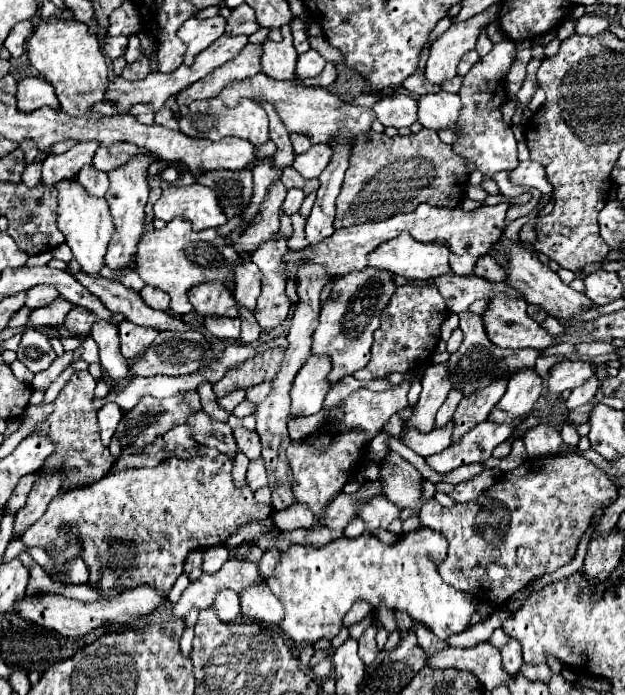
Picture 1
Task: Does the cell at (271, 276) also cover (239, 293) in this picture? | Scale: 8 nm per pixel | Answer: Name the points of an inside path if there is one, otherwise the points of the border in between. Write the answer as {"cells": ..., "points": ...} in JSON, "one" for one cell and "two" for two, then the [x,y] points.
{"cells":"two","points":[[252,260],[260,268],[260,271],[262,272],[261,293],[258,297],[256,308],[253,310],[253,312]]}

